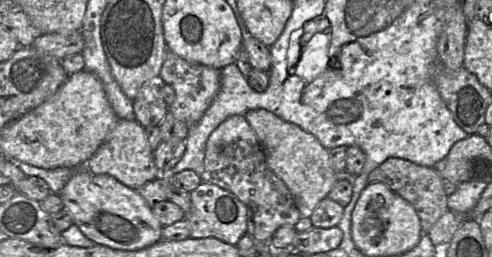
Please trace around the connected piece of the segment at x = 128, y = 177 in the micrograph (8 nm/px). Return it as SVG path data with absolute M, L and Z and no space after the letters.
M118 119L106 139L88 159L86 168L94 174L108 174L131 189L138 189L155 180L161 173L154 161L145 128L136 120Z

